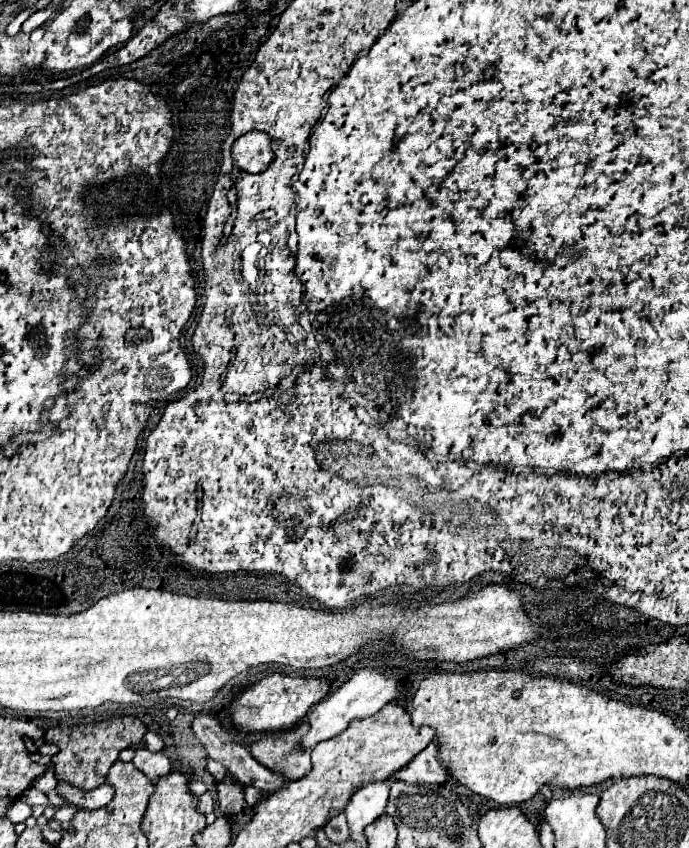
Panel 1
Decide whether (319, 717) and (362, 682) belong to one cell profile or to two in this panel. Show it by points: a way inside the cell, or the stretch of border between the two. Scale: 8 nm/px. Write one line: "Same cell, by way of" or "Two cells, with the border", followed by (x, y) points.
Same cell, by way of (341, 703)

